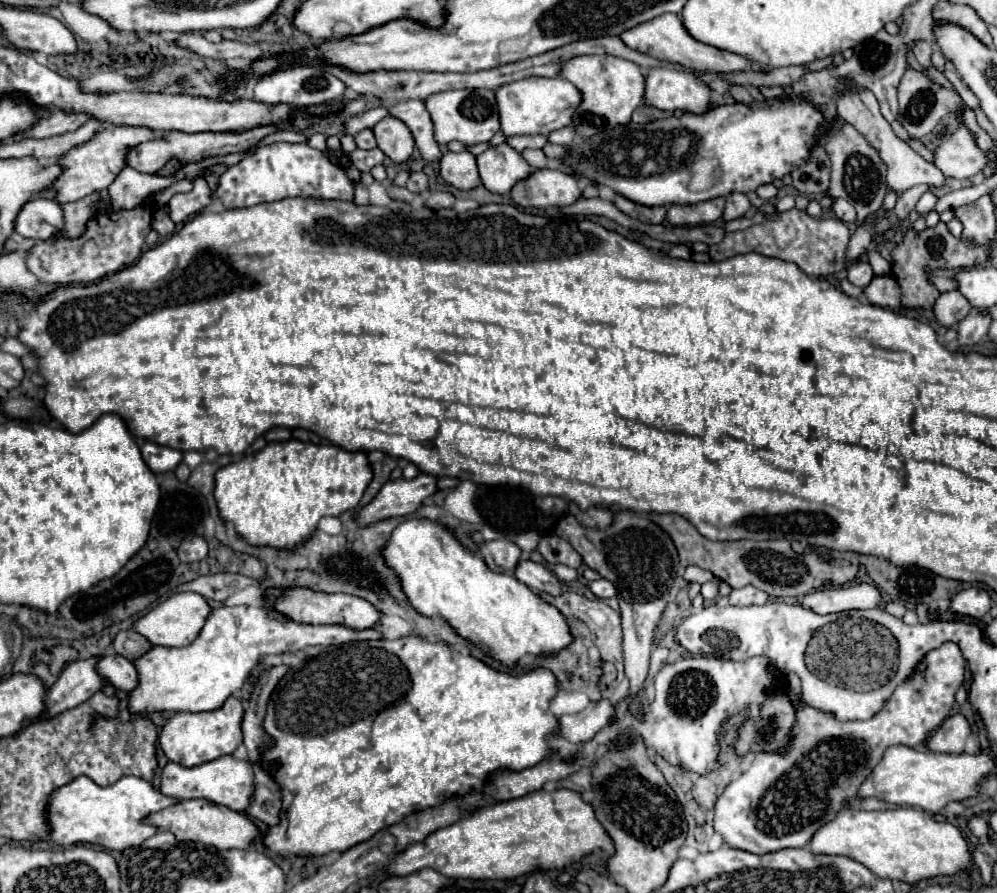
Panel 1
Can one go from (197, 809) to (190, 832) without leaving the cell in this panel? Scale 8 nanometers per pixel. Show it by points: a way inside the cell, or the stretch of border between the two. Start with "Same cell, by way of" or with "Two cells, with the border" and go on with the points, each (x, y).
Same cell, by way of (194, 822)

